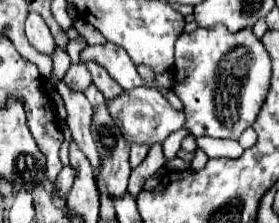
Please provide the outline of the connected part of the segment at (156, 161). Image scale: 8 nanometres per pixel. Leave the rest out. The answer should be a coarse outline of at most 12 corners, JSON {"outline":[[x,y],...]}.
{"outline":[[162,143],[150,145],[132,171],[128,191],[136,197],[150,175],[164,167]]}

